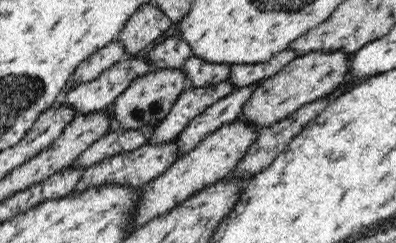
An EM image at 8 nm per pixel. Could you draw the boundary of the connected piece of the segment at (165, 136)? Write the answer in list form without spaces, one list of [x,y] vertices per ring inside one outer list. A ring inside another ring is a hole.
[[[227,81],[207,87],[187,89],[179,95],[165,119],[157,122],[151,129],[147,143],[161,146],[175,140],[191,119],[203,114],[211,105],[219,102],[219,99],[229,95],[233,90],[233,86]]]

